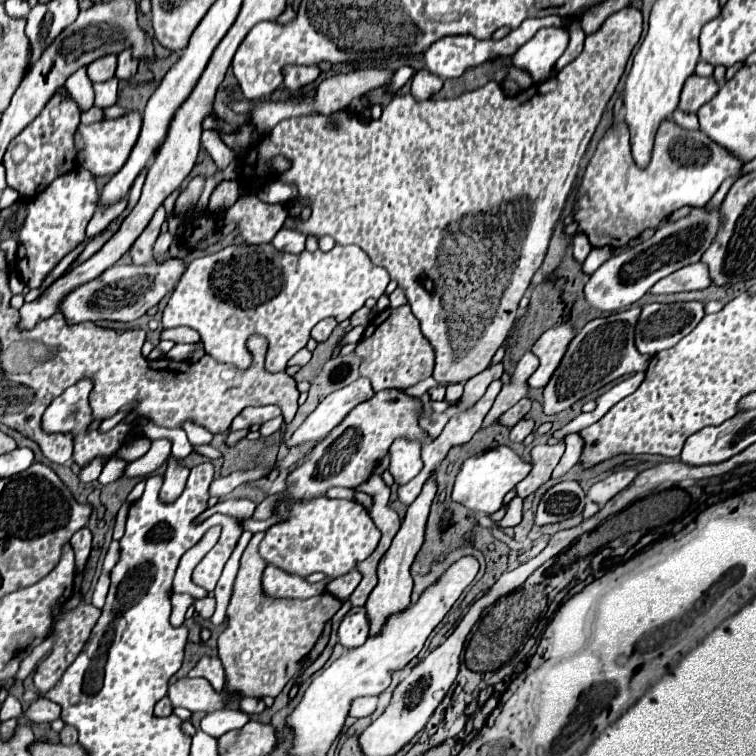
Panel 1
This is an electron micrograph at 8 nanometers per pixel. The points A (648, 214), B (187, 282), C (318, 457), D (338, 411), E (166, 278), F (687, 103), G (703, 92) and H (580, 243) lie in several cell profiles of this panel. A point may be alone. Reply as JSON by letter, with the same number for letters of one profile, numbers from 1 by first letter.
{"A":1,"B":2,"C":3,"D":4,"E":5,"F":6,"G":6,"H":7}

